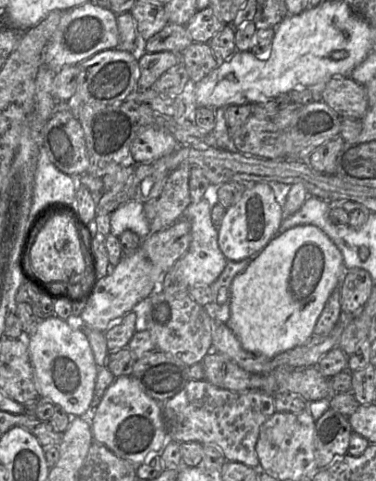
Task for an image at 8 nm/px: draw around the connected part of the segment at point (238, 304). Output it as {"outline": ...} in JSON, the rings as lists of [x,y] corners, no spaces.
{"outline":[[[309,224],[290,228],[271,239],[249,266],[233,279],[230,322],[226,323],[243,348],[256,355],[271,358],[303,345],[313,336],[317,320],[344,273],[340,250],[321,229]]]}

